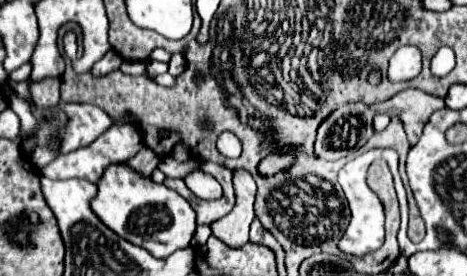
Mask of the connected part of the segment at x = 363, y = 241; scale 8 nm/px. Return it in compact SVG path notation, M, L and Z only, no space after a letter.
M379 148L379 150L369 150L369 152L365 152L365 154L361 154L361 156L357 156L355 160L351 160L351 162L347 162L341 170L339 170L339 184L341 184L341 188L343 188L343 192L345 192L345 198L347 198L347 202L349 202L349 210L351 210L351 220L349 220L349 226L347 226L347 230L343 232L343 236L339 238L339 244L337 244L337 248L343 252L343 254L351 254L351 256L365 256L365 254L369 254L369 252L375 252L375 250L379 250L381 248L381 244L383 244L383 238L385 238L385 208L383 208L383 204L381 204L381 200L379 200L379 196L367 186L367 168L369 168L369 164L371 162L375 162L375 160L385 160L387 164L389 164L389 168L391 174L393 174L394 187L397 194L397 198L400 206L400 228L397 234L397 240L400 247L401 254L415 254L417 250L421 250L423 246L425 246L425 242L423 244L410 244L410 239L407 235L408 230L408 203L405 200L405 188L403 188L403 182L401 182L401 176L399 176L399 170L397 170L397 166L399 166L399 156L397 156L397 152L395 150L391 150L391 148Z

